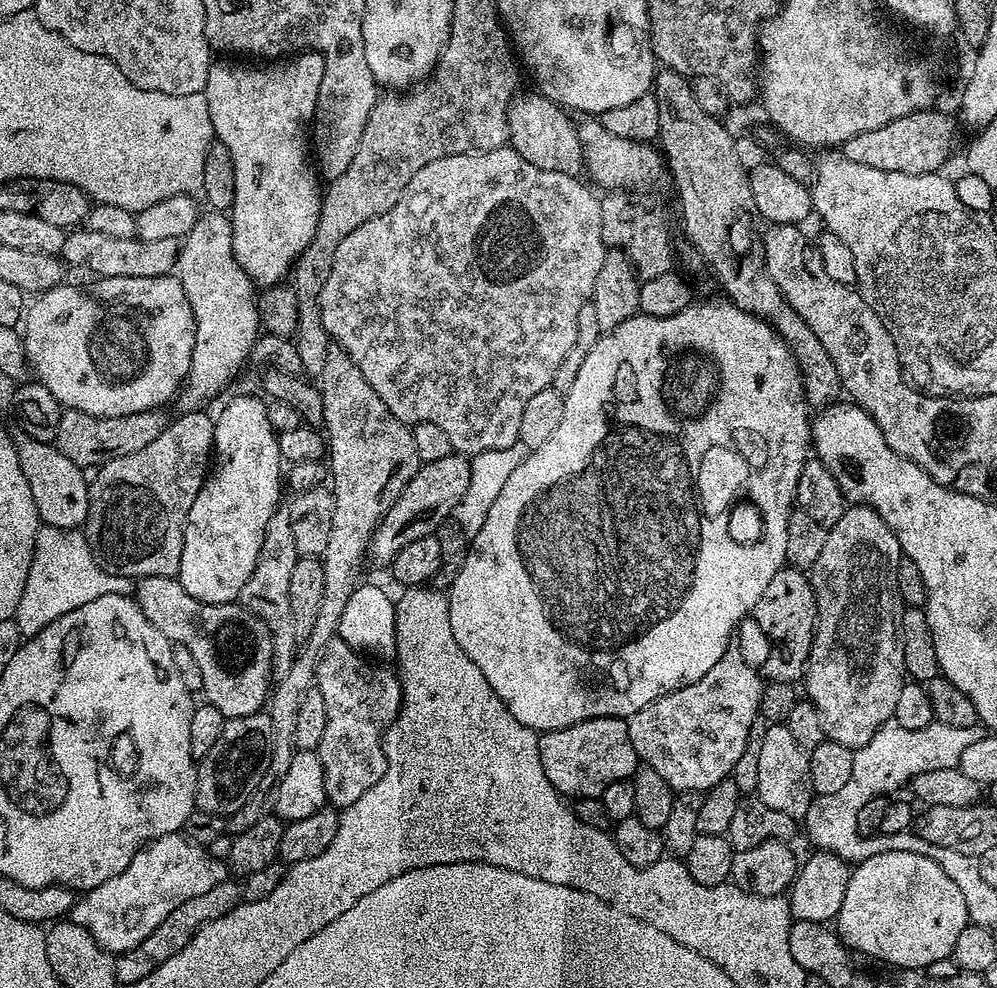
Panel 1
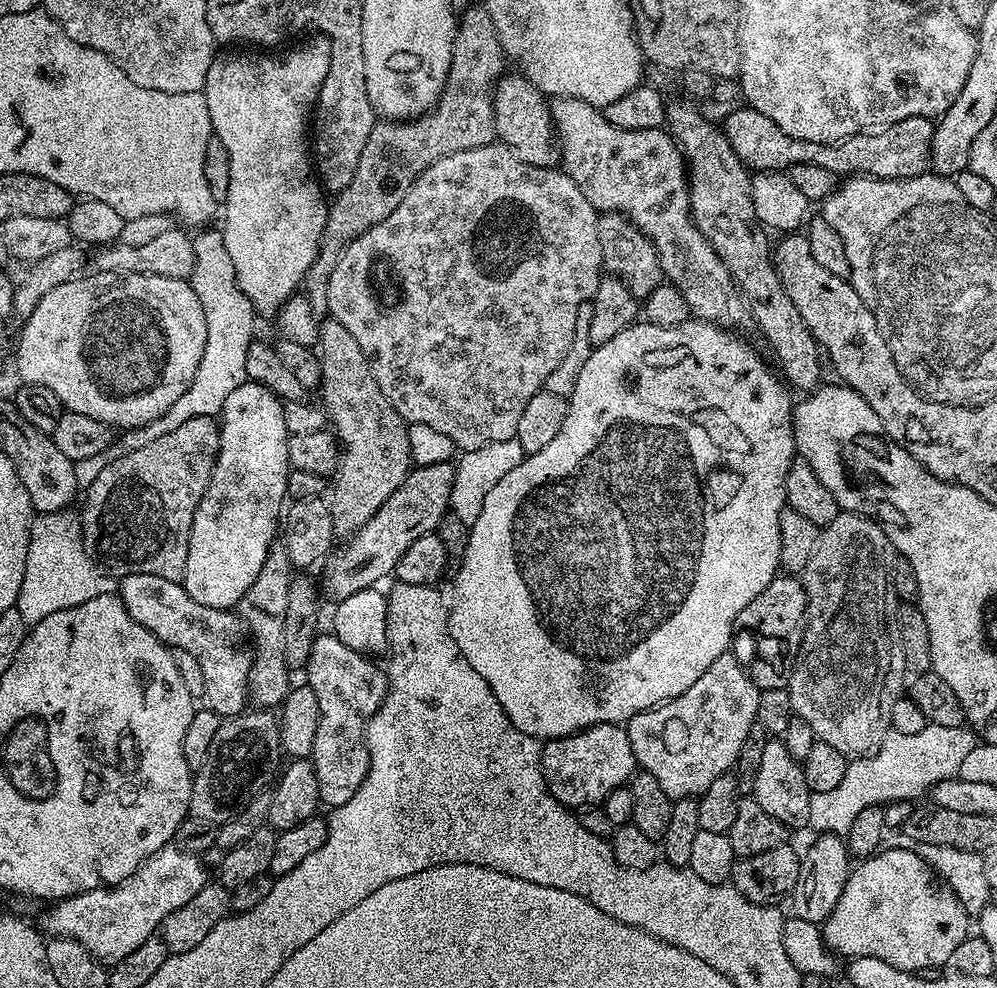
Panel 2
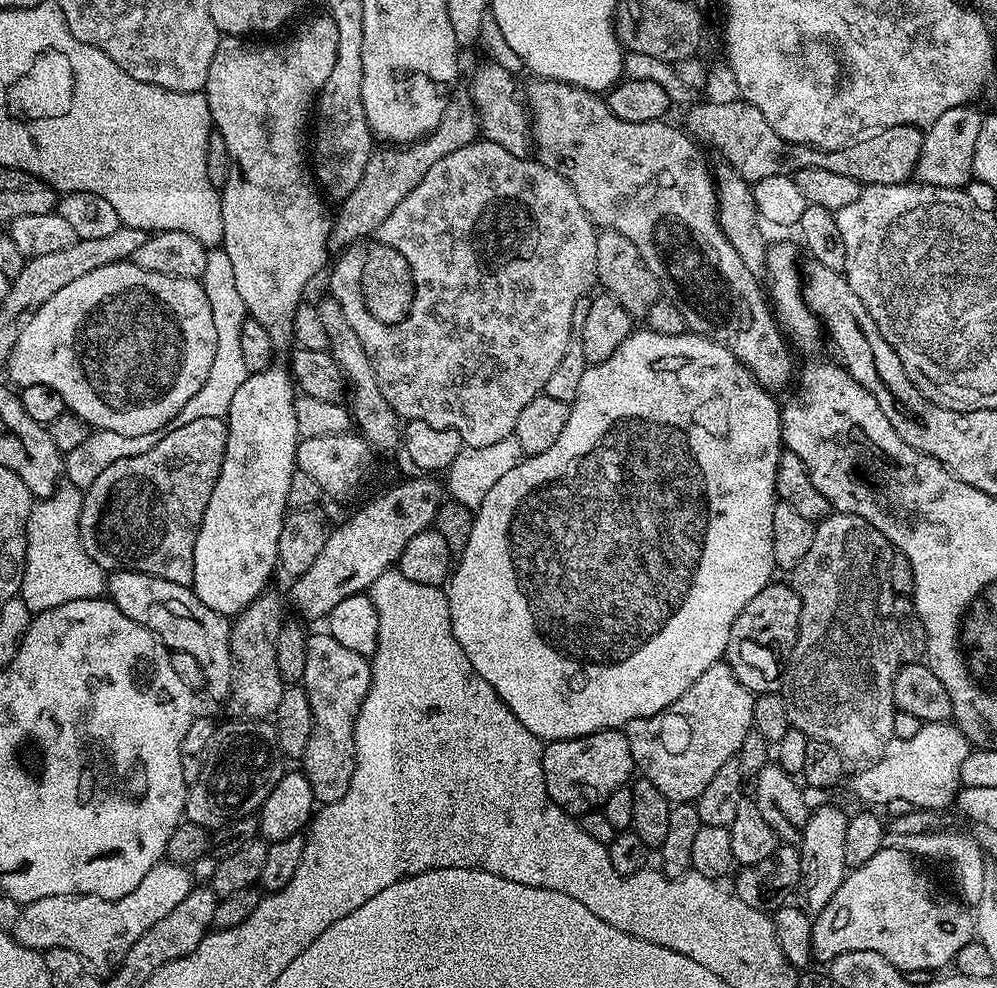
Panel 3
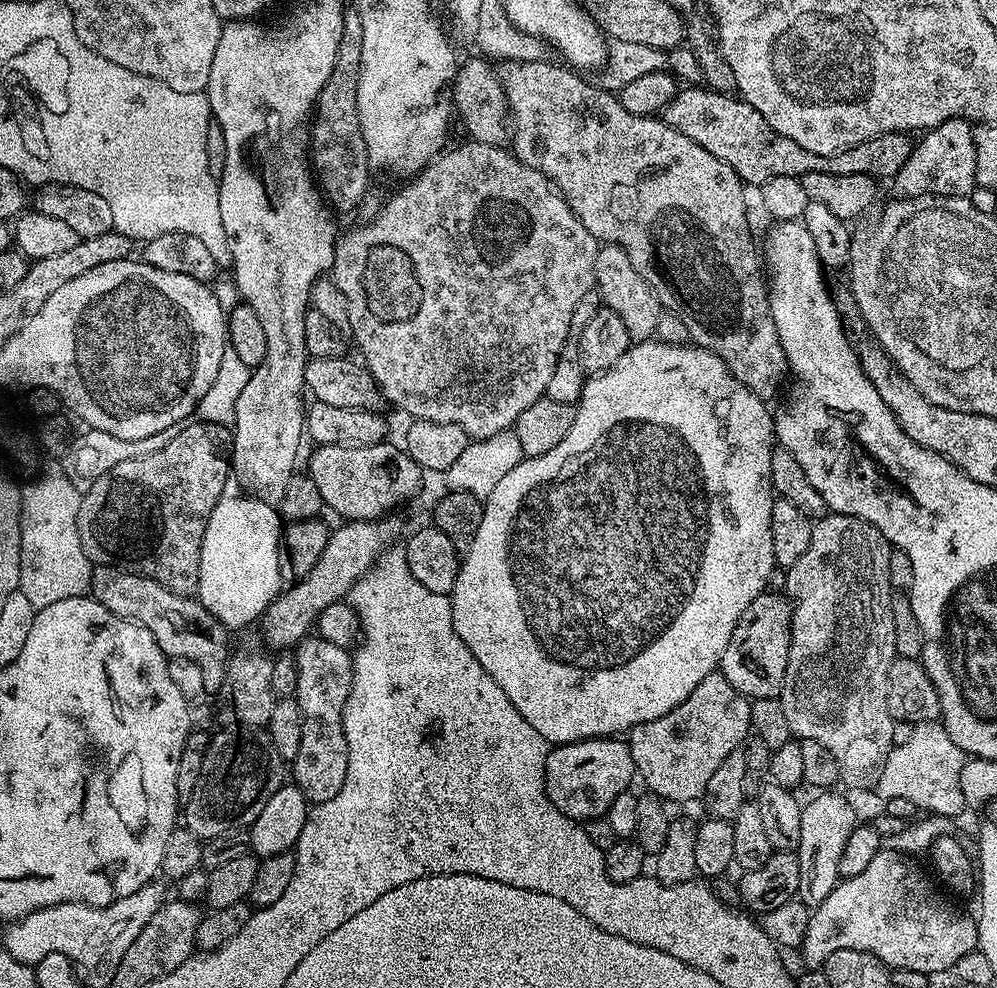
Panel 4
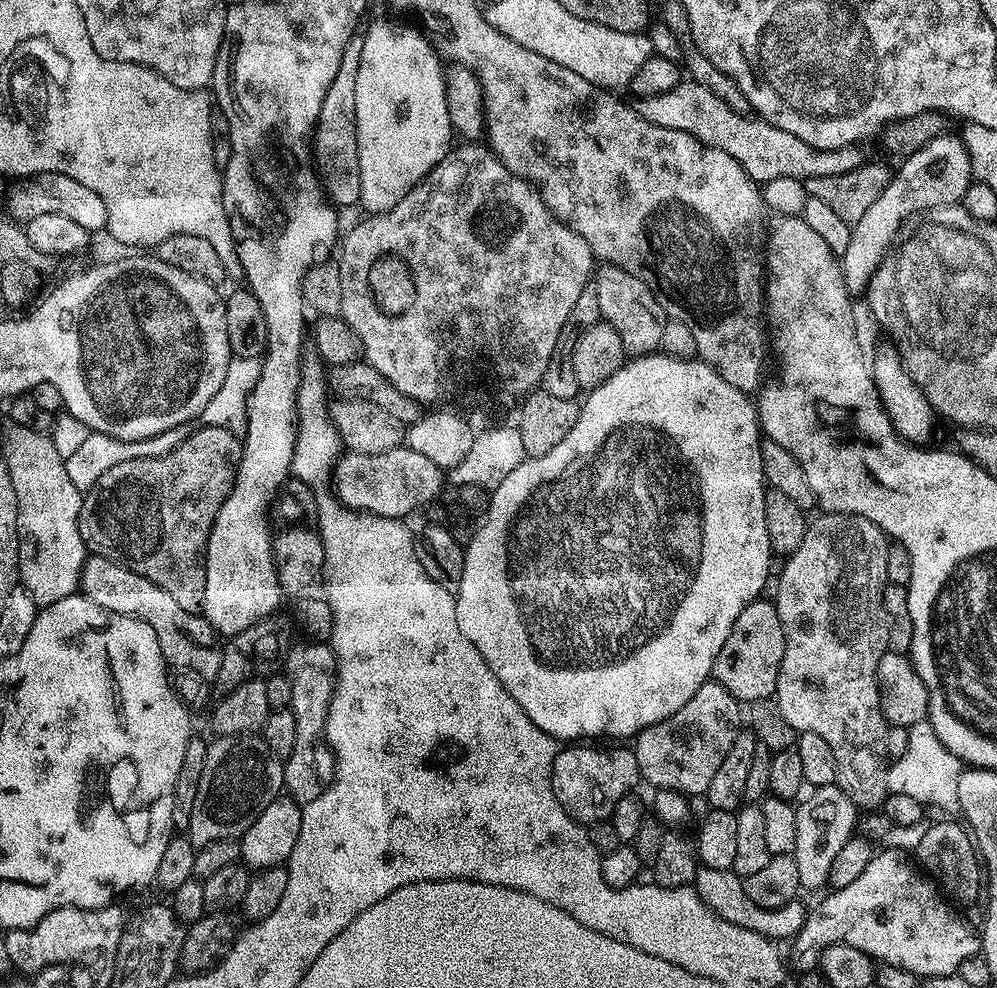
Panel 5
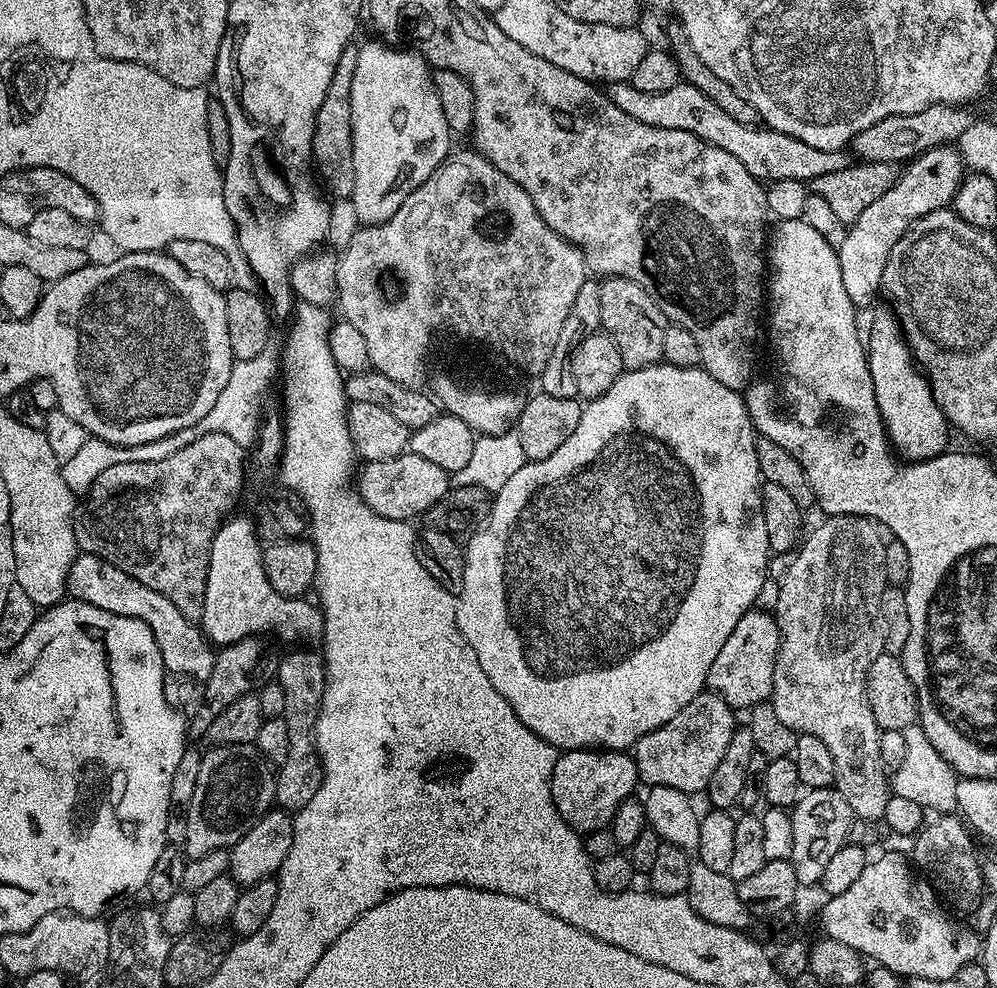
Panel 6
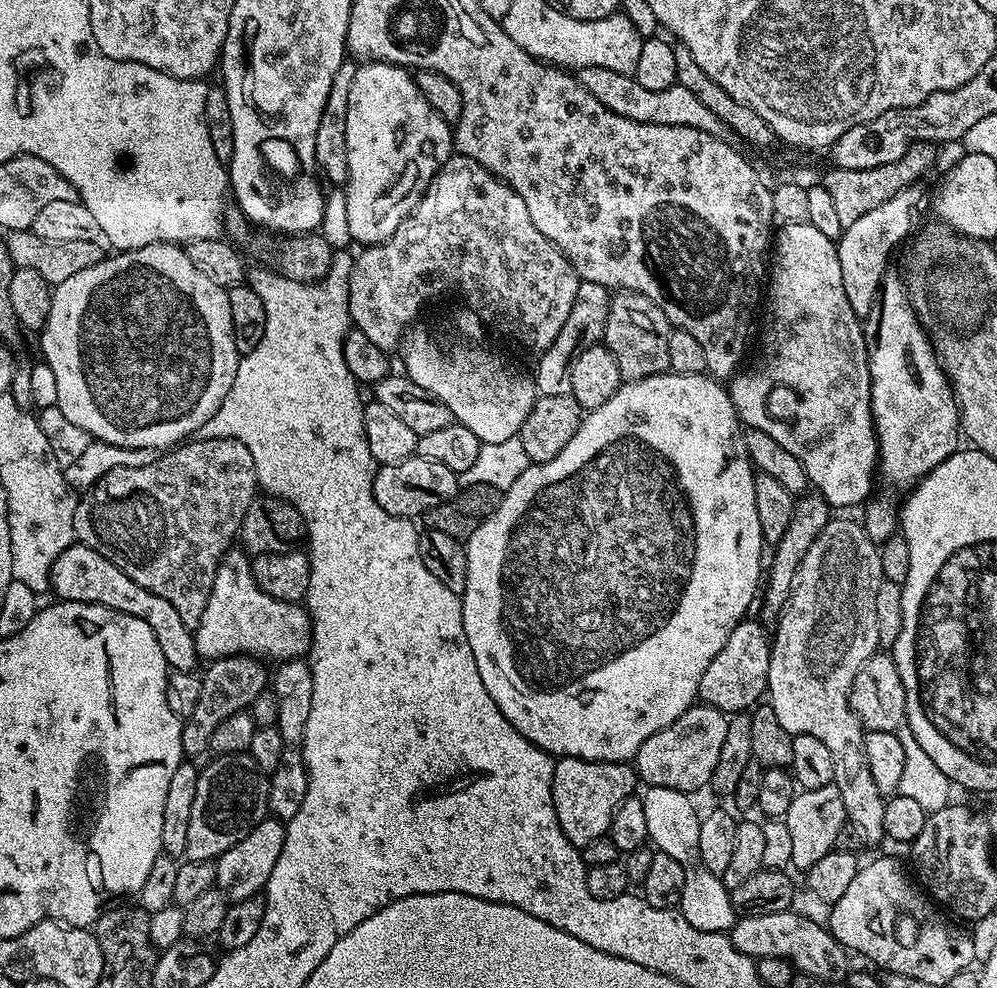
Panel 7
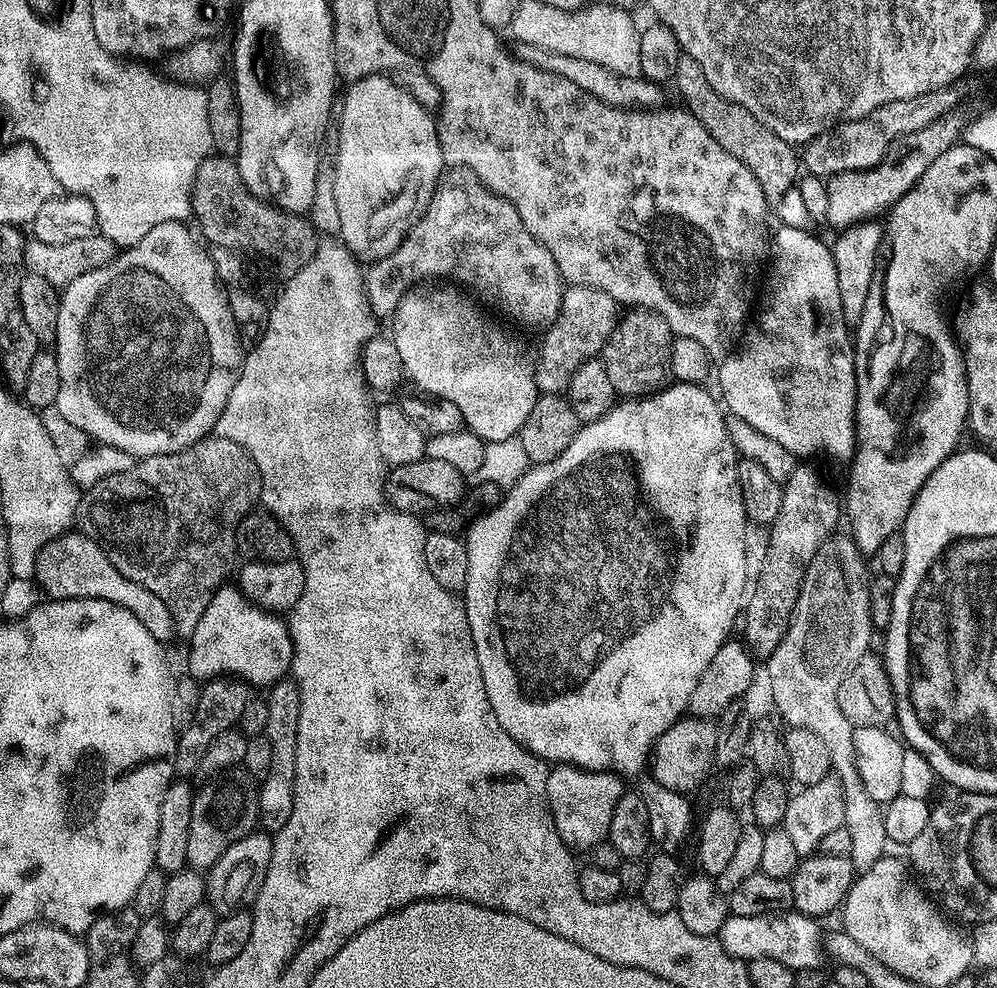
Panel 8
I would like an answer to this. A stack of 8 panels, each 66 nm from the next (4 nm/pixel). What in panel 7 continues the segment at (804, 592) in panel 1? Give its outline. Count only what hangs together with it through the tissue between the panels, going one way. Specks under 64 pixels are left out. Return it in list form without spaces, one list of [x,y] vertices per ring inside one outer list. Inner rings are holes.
[[[745,618],[738,626],[734,626],[730,638],[726,638],[726,646],[722,646],[722,650],[714,654],[714,662],[706,666],[706,674],[702,674],[702,682],[696,691],[703,703],[714,706],[725,714],[751,709],[768,691],[772,641],[769,629],[767,632],[759,619],[752,619]]]

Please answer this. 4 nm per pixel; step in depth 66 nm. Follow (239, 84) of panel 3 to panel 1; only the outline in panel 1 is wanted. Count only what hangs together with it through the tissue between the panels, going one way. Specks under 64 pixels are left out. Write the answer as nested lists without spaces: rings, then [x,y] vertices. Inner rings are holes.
[[[305,50],[291,58],[281,59],[279,62],[240,62],[244,64],[235,64],[232,60],[235,59],[220,58],[213,63],[210,74],[206,78],[203,94],[210,106],[210,122],[215,139],[224,144],[226,150],[230,150],[230,154],[234,158],[234,202],[230,209],[233,228],[233,254],[236,255],[242,270],[251,281],[260,286],[276,286],[283,281],[280,280],[283,276],[285,279],[291,273],[297,258],[306,250],[310,238],[314,238],[314,230],[318,226],[318,218],[320,217],[322,184],[318,179],[317,169],[310,159],[310,132],[306,126],[311,125],[316,115],[318,94],[324,87],[324,57],[319,52]]]

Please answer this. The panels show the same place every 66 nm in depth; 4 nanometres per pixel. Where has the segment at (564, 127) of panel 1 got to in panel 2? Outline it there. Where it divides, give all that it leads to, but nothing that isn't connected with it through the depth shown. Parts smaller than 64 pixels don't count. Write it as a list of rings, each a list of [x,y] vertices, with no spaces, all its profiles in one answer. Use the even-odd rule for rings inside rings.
[[[505,74],[496,81],[492,93],[494,122],[499,143],[511,148],[522,162],[539,168],[556,168],[560,164],[560,149],[552,110],[543,92],[538,91],[523,74]]]

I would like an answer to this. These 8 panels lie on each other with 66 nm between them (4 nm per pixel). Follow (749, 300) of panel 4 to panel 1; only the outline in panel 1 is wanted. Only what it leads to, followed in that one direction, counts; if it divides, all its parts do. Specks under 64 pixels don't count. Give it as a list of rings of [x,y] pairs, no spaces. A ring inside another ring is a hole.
[[[599,119],[585,120],[588,121],[584,125],[581,123],[578,131],[584,151],[586,176],[593,185],[601,184],[604,190],[623,190],[629,194],[640,194],[645,190],[652,190],[663,176],[665,179],[666,161],[659,147],[643,140],[618,138],[618,134],[610,134],[610,130],[606,130]]]

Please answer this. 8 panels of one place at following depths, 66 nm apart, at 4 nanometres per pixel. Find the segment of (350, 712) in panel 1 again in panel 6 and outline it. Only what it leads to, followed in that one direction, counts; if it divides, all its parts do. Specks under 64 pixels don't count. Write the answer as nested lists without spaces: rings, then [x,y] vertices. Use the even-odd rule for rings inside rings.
[[[300,650],[292,652],[280,660],[276,668],[275,679],[286,690],[286,710],[284,721],[290,726],[290,751],[286,754],[286,762],[278,766],[276,772],[275,803],[281,809],[295,814],[318,794],[318,786],[324,781],[324,771],[320,767],[320,755],[316,752],[314,733],[316,731],[316,715],[320,712],[320,703],[324,693],[324,658],[316,650]]]

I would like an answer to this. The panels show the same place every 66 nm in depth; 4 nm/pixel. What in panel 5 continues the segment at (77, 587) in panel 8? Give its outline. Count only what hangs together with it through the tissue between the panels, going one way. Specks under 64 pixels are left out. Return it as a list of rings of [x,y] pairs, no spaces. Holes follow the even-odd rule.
[[[89,555],[80,571],[80,588],[83,595],[89,596],[99,608],[114,610],[123,616],[133,616],[158,634],[158,646],[162,646],[165,661],[173,669],[189,668],[194,670],[205,682],[212,682],[220,675],[221,637],[212,629],[212,624],[200,612],[182,610],[162,586],[154,586],[146,578],[126,570],[110,558]]]

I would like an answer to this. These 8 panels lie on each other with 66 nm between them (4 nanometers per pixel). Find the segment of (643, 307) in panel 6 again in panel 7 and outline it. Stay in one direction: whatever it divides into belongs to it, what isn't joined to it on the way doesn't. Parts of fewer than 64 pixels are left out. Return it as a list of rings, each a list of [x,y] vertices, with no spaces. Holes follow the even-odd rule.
[[[617,291],[608,301],[608,317],[602,343],[605,348],[612,351],[614,362],[618,364],[621,381],[641,380],[669,371],[669,343],[672,330],[673,327],[668,323],[666,314],[662,314],[662,310],[658,310],[658,306],[650,302],[650,298],[646,298],[640,292]]]

